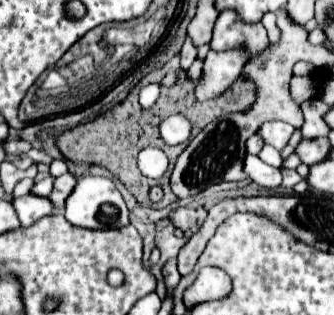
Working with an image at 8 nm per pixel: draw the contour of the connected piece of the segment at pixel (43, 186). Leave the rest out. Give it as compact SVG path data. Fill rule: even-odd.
M47 176L47 178L43 178L43 180L39 180L39 182L33 184L31 194L37 194L37 196L49 196L51 188L53 188L53 178Z

